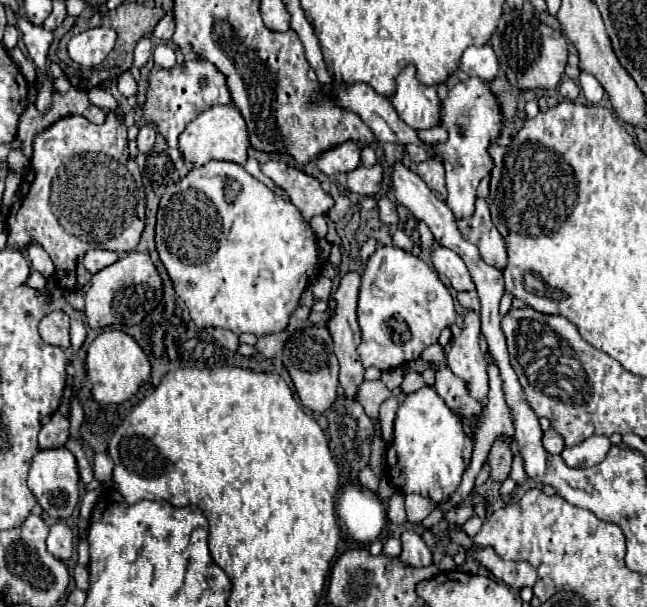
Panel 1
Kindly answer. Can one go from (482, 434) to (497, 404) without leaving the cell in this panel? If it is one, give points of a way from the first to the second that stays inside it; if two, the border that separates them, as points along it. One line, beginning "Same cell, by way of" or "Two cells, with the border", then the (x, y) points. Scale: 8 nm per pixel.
Same cell, by way of (496, 420)

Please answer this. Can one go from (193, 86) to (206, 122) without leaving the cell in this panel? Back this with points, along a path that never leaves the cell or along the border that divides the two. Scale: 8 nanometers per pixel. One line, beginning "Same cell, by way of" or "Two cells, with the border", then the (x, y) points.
Two cells, with the border (178, 149), (179, 135), (193, 119), (196, 119), (203, 111), (210, 109), (213, 105), (233, 104)

